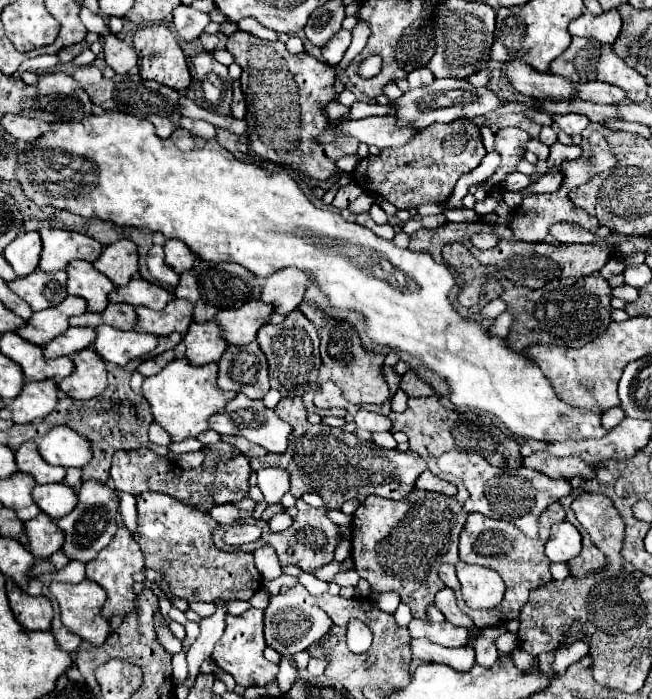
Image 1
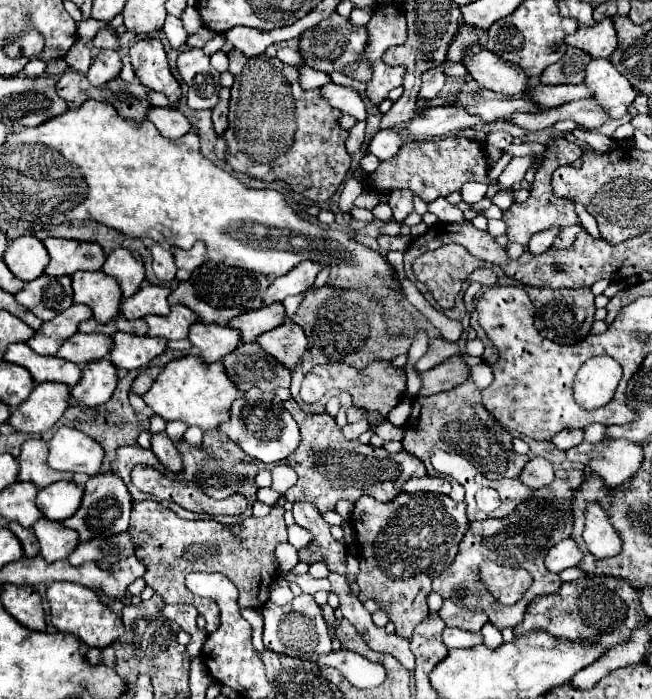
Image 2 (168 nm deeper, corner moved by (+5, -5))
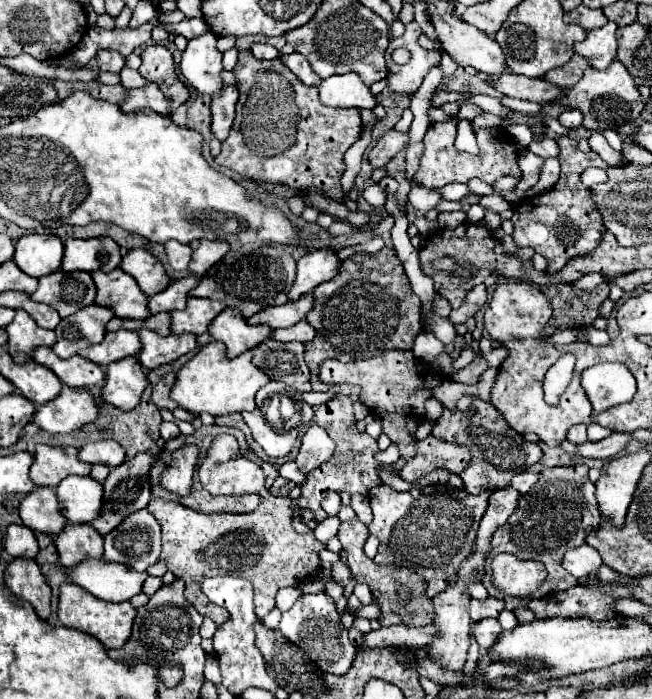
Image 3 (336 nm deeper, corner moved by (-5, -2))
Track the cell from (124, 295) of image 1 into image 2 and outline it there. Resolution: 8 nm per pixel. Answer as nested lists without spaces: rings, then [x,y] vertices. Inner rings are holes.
[[[144,284],[134,296],[128,296],[122,300],[120,314],[130,320],[144,318],[148,314],[168,314],[170,312],[170,304],[168,304],[170,292],[172,290],[166,286]]]

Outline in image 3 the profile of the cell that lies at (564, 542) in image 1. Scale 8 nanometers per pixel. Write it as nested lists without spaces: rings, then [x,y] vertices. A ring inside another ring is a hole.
[[[580,545],[578,549],[570,549],[564,555],[562,567],[572,573],[576,579],[584,579],[588,575],[594,575],[600,567],[602,567],[602,557],[596,549],[592,549],[590,545]]]

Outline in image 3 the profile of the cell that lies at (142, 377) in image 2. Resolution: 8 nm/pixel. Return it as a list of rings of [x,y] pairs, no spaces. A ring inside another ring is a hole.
[[[168,373],[168,375],[164,375],[164,377],[154,385],[154,389],[152,389],[152,401],[154,401],[160,409],[170,409],[170,411],[174,411],[174,409],[178,407],[176,401],[170,401],[170,389],[172,389],[174,381],[176,381],[176,373]]]

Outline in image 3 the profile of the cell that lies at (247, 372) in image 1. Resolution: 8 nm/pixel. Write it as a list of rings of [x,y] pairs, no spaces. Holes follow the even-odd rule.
[[[266,339],[260,343],[254,353],[254,365],[258,365],[270,379],[294,385],[298,391],[312,391],[310,371],[304,363],[304,345],[298,341],[276,341]]]

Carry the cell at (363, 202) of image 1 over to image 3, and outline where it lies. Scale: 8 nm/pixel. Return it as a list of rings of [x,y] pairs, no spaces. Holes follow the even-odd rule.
[[[374,183],[374,185],[366,187],[362,195],[364,195],[364,199],[366,199],[372,207],[380,207],[380,205],[386,203],[386,195],[388,195],[388,193],[386,193],[378,183]]]

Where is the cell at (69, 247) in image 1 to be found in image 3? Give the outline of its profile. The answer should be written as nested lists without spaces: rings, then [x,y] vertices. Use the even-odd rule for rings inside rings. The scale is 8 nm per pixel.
[[[66,239],[64,241],[64,271],[112,271],[120,265],[122,253],[114,239]]]

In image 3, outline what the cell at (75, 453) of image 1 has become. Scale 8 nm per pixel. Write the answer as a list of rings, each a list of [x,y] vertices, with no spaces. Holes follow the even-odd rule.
[[[104,439],[104,441],[96,441],[96,443],[86,443],[78,451],[78,459],[86,461],[90,465],[102,463],[102,465],[108,465],[108,467],[118,467],[118,465],[124,463],[126,451],[116,441]]]

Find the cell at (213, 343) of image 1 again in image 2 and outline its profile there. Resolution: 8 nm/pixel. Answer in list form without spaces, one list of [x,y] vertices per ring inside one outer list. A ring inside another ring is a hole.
[[[196,322],[190,328],[188,340],[192,346],[200,350],[200,358],[206,364],[222,360],[228,352],[232,352],[238,342],[240,342],[240,332],[228,328],[228,326],[218,326],[218,324],[200,324]]]

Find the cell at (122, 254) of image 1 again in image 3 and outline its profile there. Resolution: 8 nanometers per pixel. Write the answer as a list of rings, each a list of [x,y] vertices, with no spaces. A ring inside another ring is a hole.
[[[146,249],[128,251],[124,255],[120,267],[126,273],[130,273],[138,281],[140,289],[150,297],[164,291],[170,285],[170,277],[168,277],[164,265]]]

